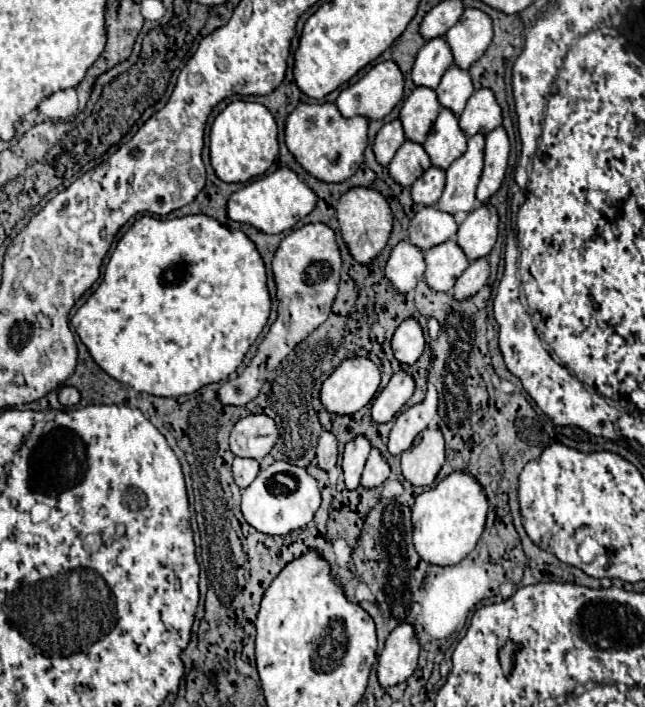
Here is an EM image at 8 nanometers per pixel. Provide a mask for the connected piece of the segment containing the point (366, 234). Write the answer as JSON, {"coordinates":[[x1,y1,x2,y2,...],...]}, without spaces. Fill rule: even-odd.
{"coordinates":[[351,187,347,193,341,195,341,199,337,203,337,219,339,219,343,239,351,251,351,255,359,263,369,265,371,259,387,245,391,225,393,225,393,215,391,215,387,199,379,191,375,191,371,187]]}

